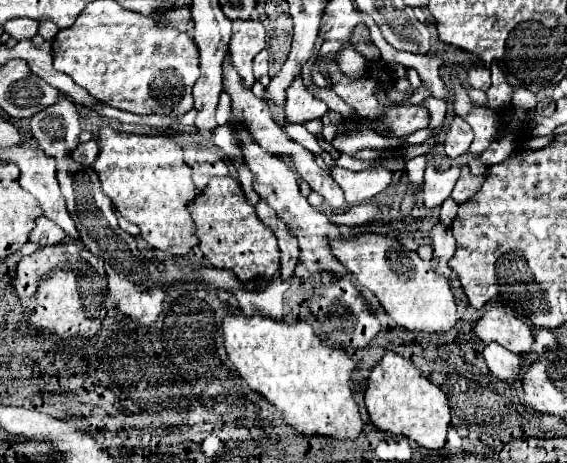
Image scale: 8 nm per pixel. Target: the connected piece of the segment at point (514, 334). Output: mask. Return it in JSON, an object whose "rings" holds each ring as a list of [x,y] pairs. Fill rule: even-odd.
{"rings":[[[501,303],[487,305],[485,317],[475,325],[475,335],[483,343],[499,343],[501,347],[517,355],[531,353],[533,345],[531,329],[521,319],[517,319],[509,307]]]}

